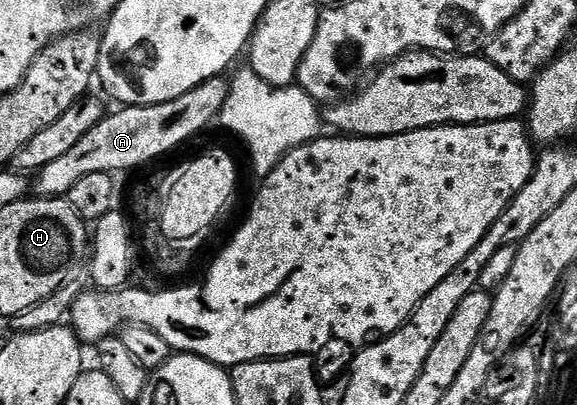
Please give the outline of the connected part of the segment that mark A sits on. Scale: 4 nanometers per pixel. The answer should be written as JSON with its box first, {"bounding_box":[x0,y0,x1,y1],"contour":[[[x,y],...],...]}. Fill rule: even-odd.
{"bounding_box":[37,77,230,197],"contour":[[[219,77],[204,81],[196,89],[184,93],[167,103],[148,105],[147,107],[123,106],[115,115],[103,114],[96,129],[88,129],[80,142],[72,145],[68,153],[56,157],[56,161],[48,161],[42,171],[37,172],[37,194],[42,197],[65,197],[76,181],[88,177],[88,173],[119,173],[130,171],[133,167],[142,167],[161,155],[177,149],[181,143],[198,135],[210,122],[217,120],[224,109],[224,101],[228,101],[230,79]]]}

